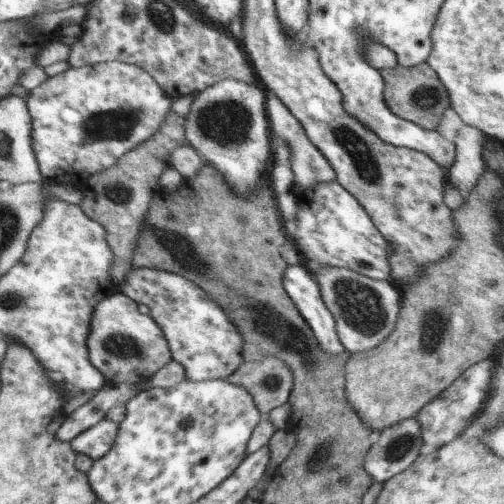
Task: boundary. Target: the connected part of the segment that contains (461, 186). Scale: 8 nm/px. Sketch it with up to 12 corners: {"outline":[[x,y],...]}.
{"outline":[[465,124],[452,141],[449,184],[464,196],[485,170],[482,130]]}

